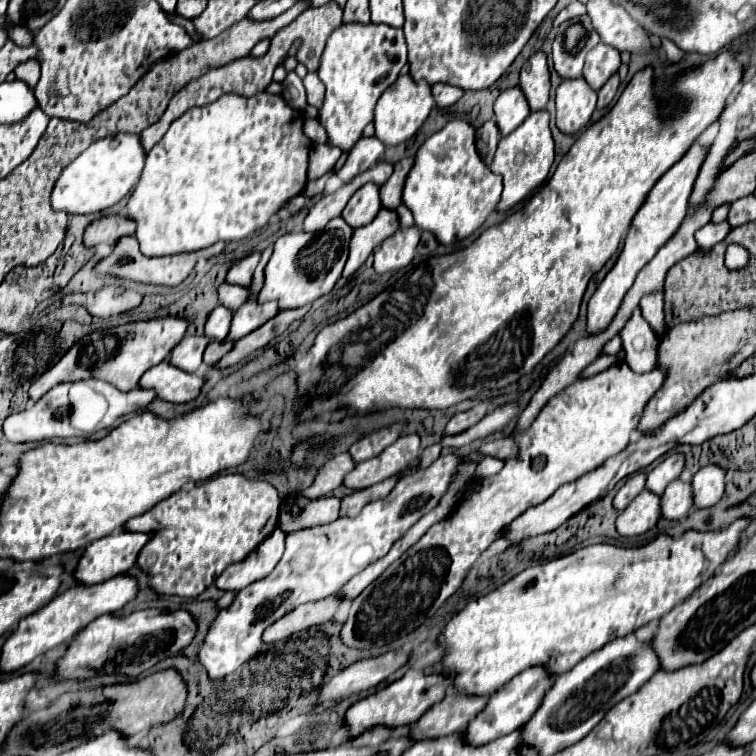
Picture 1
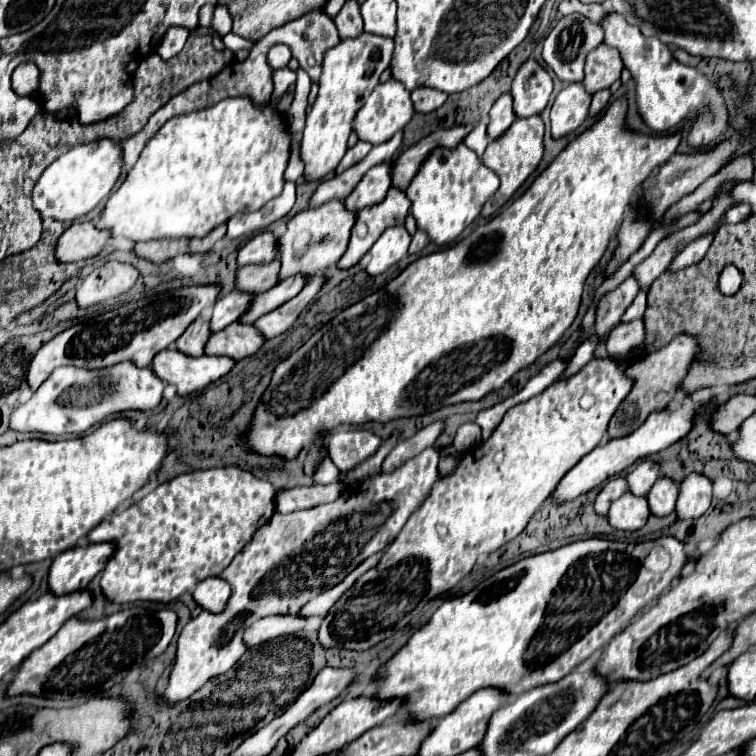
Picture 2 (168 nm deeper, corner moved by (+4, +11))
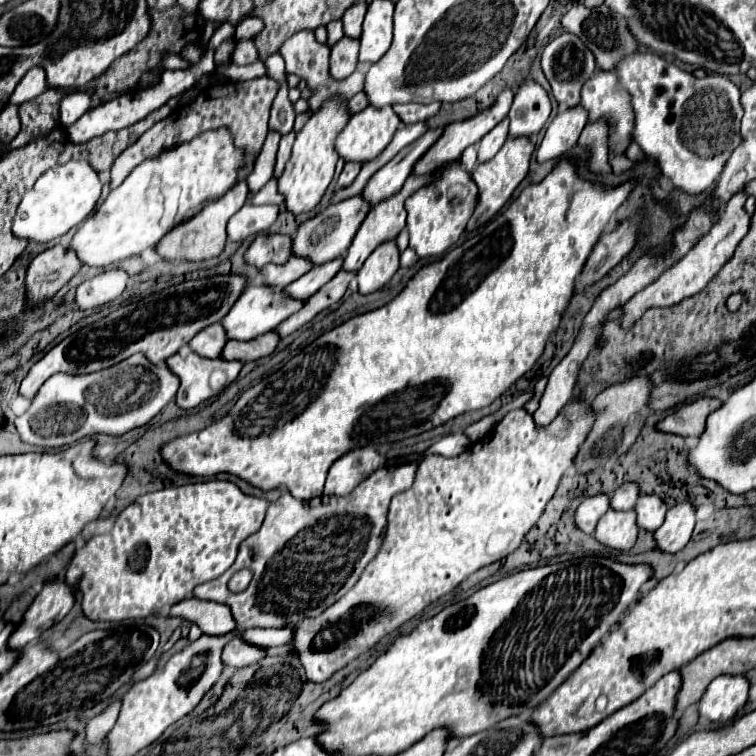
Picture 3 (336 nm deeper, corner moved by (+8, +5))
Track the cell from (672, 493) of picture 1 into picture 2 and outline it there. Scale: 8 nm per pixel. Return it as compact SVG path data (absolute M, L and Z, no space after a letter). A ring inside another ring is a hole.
M660 478L648 492L648 506L654 516L668 516L676 508L680 484L672 478Z

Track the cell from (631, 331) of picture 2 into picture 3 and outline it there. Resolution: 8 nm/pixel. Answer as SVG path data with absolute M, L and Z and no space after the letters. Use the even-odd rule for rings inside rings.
M738 192L734 194L734 198L730 198L730 202L726 204L726 210L720 214L720 218L716 220L716 224L710 228L710 232L690 250L690 254L686 254L678 264L674 264L670 270L666 270L658 280L654 280L652 284L648 284L644 290L636 292L624 306L624 316L622 316L622 326L630 326L638 316L642 316L648 308L654 306L674 306L680 300L698 294L702 288L706 288L706 284L710 282L710 278L714 278L718 274L718 270L734 256L736 246L740 244L740 240L746 236L748 226L750 226L750 214L744 210L744 202L746 202L748 194L746 192Z

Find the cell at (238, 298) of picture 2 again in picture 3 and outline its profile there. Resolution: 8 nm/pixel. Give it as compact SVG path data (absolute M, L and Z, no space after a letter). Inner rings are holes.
M250 284L250 286L246 286L246 294L242 294L242 298L238 298L238 302L232 306L230 314L222 320L222 324L226 326L226 332L230 334L230 338L250 340L260 334L276 330L276 326L280 322L284 322L288 316L298 312L302 306L304 306L304 300L290 298L284 290L274 289L266 284L262 284L262 286Z

